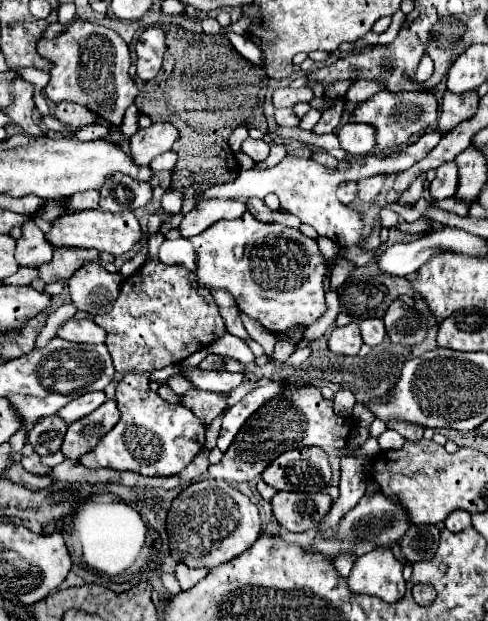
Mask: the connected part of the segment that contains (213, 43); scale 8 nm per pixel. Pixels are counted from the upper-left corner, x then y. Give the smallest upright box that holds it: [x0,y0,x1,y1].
[136,25,268,213]

